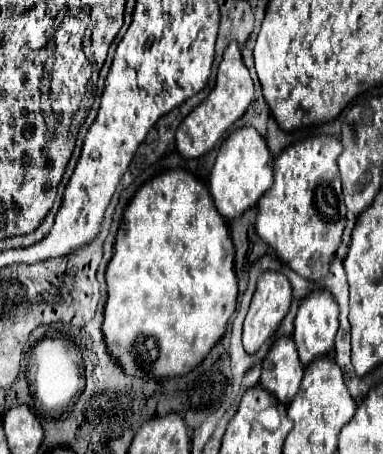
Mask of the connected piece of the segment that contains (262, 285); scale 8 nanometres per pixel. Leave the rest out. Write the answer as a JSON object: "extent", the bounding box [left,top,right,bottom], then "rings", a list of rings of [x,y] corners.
{"extent":[243,273,293,353],"rings":[[[261,273],[243,325],[243,347],[247,353],[255,353],[277,331],[291,307],[291,297],[293,287],[283,273]]]}

